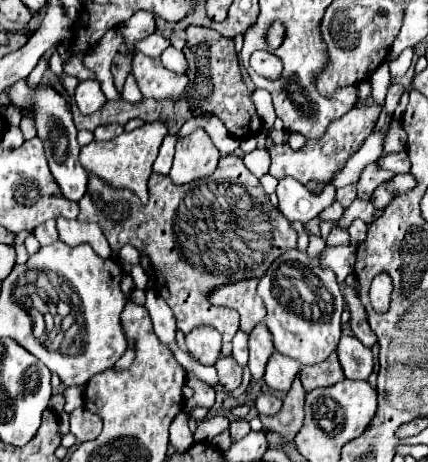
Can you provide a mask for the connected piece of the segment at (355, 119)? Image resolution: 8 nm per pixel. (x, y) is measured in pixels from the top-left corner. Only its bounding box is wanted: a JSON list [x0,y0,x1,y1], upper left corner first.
[269,102,381,186]

